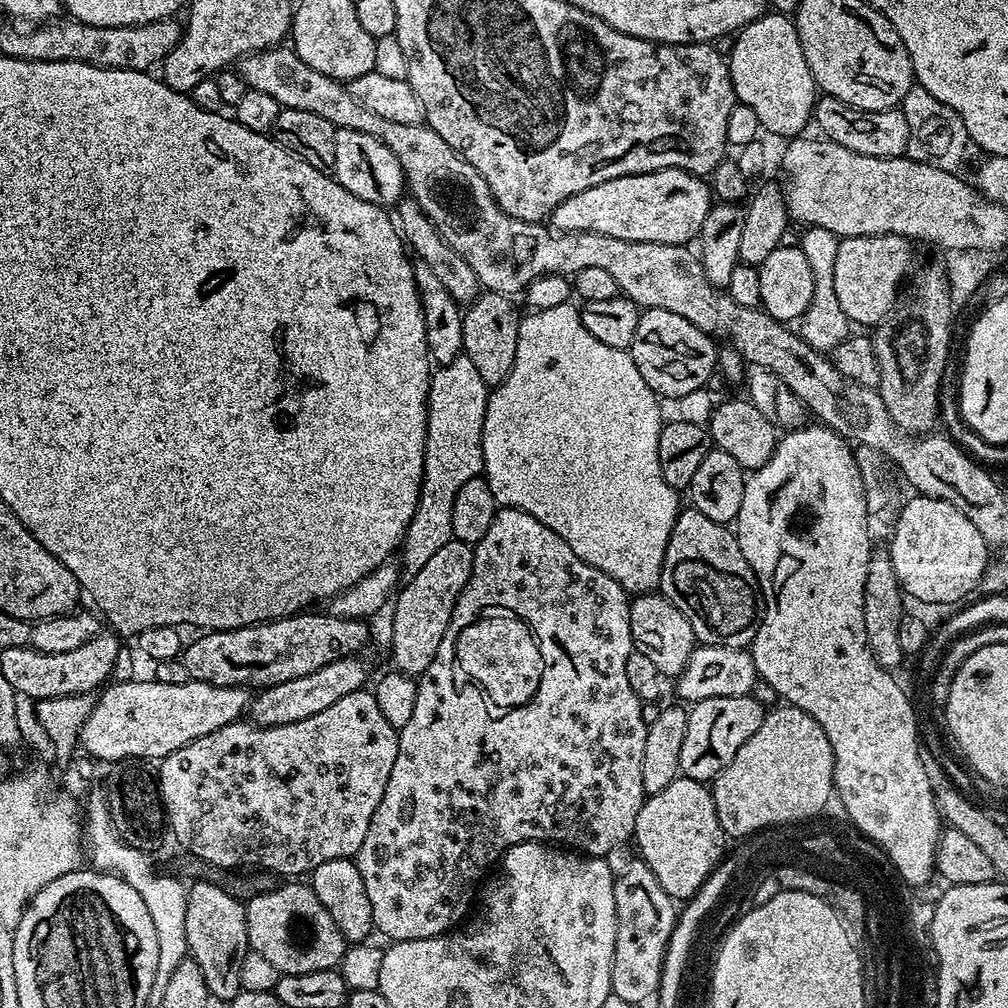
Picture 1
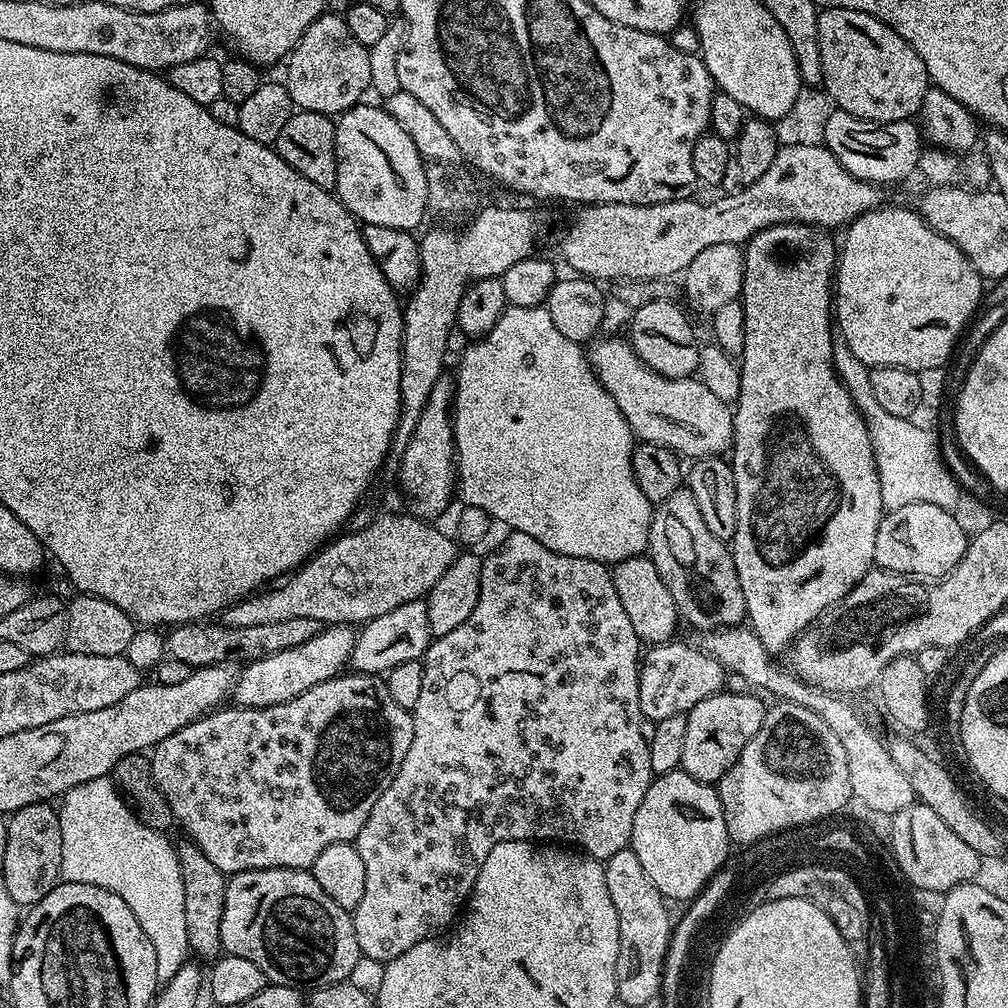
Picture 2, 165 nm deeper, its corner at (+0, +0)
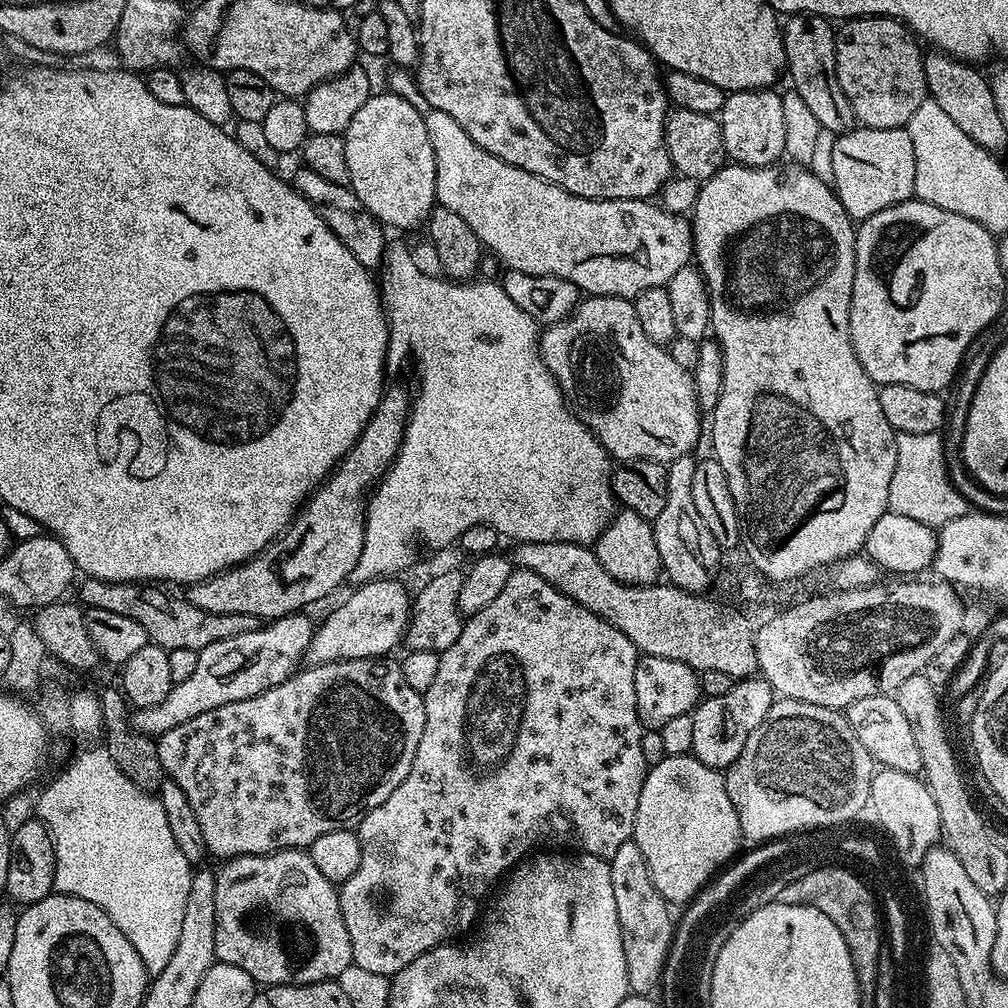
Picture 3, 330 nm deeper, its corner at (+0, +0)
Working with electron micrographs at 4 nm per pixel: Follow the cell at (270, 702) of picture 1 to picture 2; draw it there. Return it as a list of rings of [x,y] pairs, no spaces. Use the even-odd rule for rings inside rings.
[[[415,599],[365,623],[356,632],[356,645],[350,661],[351,671],[364,672],[367,676],[387,674],[401,662],[423,661],[424,653],[434,637],[426,614],[426,603]]]

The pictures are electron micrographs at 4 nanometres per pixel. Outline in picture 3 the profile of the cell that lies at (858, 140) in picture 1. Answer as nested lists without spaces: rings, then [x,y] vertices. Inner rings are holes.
[[[857,126],[851,132],[841,132],[832,144],[831,183],[836,197],[842,202],[846,214],[859,222],[886,210],[895,204],[901,204],[914,196],[914,145],[910,142],[907,127],[903,128],[866,128]]]

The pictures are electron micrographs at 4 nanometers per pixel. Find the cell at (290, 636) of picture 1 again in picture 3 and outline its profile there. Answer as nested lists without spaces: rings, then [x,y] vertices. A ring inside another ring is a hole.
[[[84,578],[79,581],[79,603],[85,609],[97,608],[110,610],[110,614],[122,614],[122,618],[134,618],[146,630],[151,643],[174,650],[194,650],[200,652],[206,646],[214,646],[214,642],[226,642],[226,638],[234,638],[234,634],[246,634],[250,630],[265,627],[266,622],[254,614],[210,614],[198,606],[194,606],[183,595],[171,596],[163,592],[163,587],[153,586],[148,582],[106,582]]]

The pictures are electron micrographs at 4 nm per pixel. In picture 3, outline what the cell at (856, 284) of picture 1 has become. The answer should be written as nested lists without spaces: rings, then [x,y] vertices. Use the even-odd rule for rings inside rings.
[[[913,198],[859,221],[850,338],[862,370],[878,386],[901,384],[943,393],[943,388],[957,379],[972,340],[1005,307],[1004,280],[997,237],[978,222],[962,218],[962,214],[950,214],[950,210]]]

